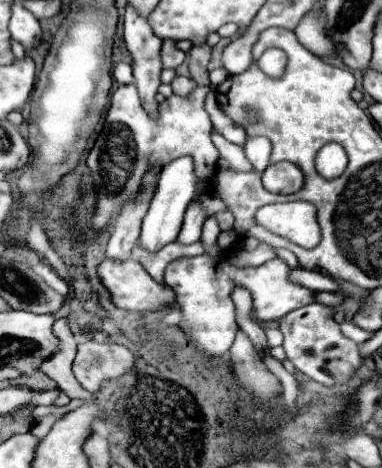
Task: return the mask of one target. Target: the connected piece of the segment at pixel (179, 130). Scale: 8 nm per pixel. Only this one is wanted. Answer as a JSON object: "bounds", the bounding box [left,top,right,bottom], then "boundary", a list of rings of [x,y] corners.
{"bounds":[86,85,218,229],"boundary":[[[120,85],[112,93],[106,121],[124,123],[124,125],[104,125],[102,133],[98,135],[86,159],[86,165],[94,177],[98,191],[98,207],[96,207],[96,215],[92,217],[94,229],[104,227],[112,219],[114,209],[122,207],[126,199],[138,193],[140,177],[144,175],[150,163],[164,167],[168,161],[180,155],[192,155],[196,173],[198,177],[202,177],[200,193],[204,193],[210,187],[210,179],[216,173],[216,161],[218,161],[218,149],[210,139],[212,123],[204,109],[205,98],[210,91],[210,87],[198,86],[188,97],[173,95],[165,100],[163,105],[159,105],[157,120],[150,119],[148,113],[142,109],[134,85]]]}

